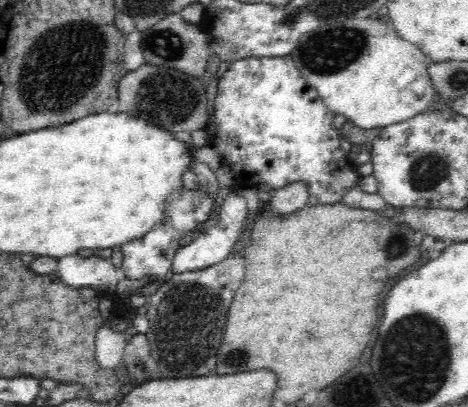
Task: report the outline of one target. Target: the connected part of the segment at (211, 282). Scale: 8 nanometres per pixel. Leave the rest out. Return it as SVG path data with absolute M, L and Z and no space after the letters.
M258 212L246 215L239 236L246 245L238 248L238 253L231 253L226 260L197 272L170 274L167 281L146 298L145 316L149 329L143 335L148 341L150 356L160 366L158 372L164 378L172 380L206 376L214 370L214 364L218 364L218 344L222 344L226 316L234 300L234 292L243 284L247 268L245 253L258 217Z

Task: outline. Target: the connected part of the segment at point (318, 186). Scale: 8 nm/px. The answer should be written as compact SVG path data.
M290 55L283 57L262 57L262 58L245 58L232 61L224 74L218 79L216 98L214 100L214 108L209 117L209 123L206 128L208 143L212 144L222 156L222 164L230 169L238 185L246 185L257 187L266 182L270 184L273 190L286 187L290 183L303 182L307 186L308 202L311 206L319 204L332 204L342 201L344 194L355 186L360 180L353 170L351 161L346 157L346 151L340 147L340 137L337 128L334 126L334 117L336 114L327 110L326 103L319 98L316 87L307 83L307 80L296 70L296 65L290 60Z

